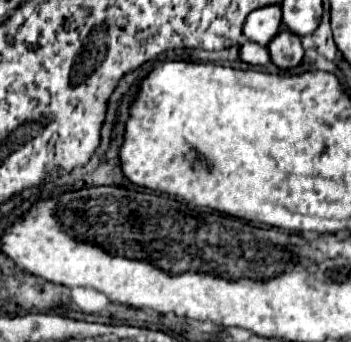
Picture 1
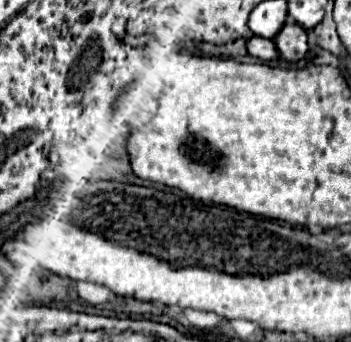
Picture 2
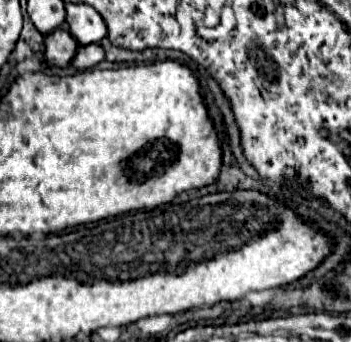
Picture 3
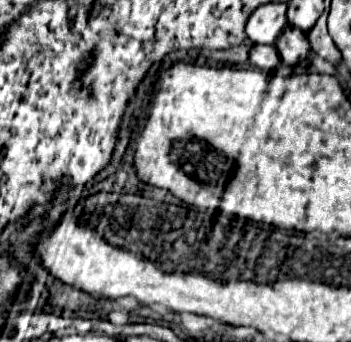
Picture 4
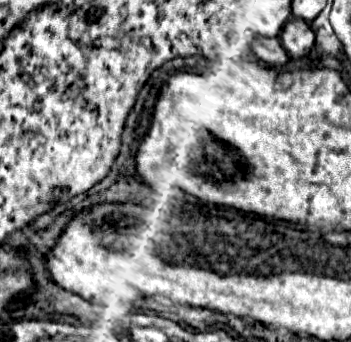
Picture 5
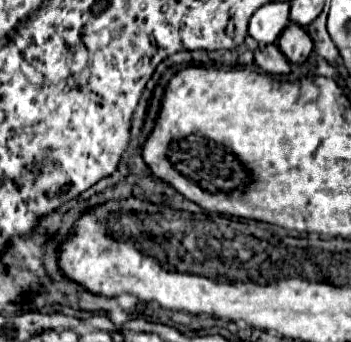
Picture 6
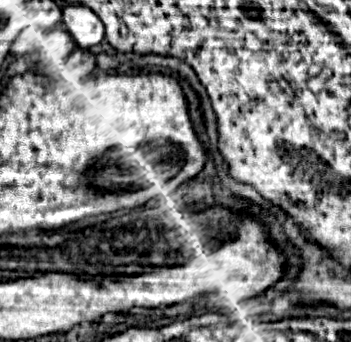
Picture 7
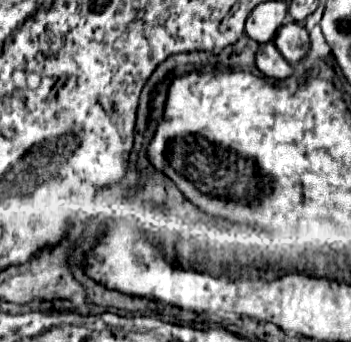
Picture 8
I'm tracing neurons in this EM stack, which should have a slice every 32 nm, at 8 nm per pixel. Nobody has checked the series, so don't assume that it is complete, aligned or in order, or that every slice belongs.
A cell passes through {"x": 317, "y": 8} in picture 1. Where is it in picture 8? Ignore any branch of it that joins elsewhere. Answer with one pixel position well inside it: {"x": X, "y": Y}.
{"x": 307, "y": 3}

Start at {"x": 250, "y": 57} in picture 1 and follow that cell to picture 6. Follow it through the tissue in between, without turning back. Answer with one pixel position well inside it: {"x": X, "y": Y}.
{"x": 269, "y": 58}

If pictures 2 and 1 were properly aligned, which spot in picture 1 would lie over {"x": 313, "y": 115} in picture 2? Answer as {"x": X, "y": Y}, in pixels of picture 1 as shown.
{"x": 309, "y": 121}

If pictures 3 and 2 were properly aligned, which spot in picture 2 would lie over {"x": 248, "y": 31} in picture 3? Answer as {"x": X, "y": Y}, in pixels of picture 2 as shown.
{"x": 98, "y": 37}

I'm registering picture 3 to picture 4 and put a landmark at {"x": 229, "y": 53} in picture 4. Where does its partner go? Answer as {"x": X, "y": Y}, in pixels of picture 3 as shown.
{"x": 121, "y": 53}

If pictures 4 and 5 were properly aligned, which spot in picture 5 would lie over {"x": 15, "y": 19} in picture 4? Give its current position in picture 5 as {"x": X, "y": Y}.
{"x": 12, "y": 26}

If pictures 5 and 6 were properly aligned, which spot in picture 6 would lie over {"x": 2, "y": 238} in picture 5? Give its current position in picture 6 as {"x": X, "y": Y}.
{"x": 5, "y": 231}

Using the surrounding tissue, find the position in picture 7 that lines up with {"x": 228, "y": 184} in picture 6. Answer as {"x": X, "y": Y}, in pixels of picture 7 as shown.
{"x": 120, "y": 179}

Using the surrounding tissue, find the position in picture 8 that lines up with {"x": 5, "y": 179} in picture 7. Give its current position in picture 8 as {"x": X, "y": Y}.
{"x": 337, "y": 183}

